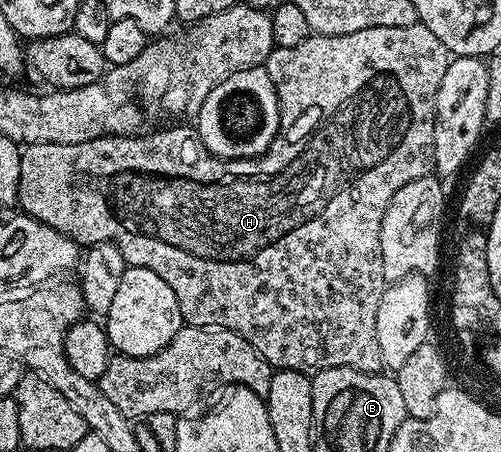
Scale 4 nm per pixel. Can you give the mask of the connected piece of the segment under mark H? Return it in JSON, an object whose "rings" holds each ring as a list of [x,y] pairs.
{"rings":[[[417,23],[412,26],[397,28],[396,26],[376,26],[368,30],[356,30],[356,34],[340,34],[339,36],[319,36],[312,34],[300,46],[288,46],[280,48],[275,46],[268,54],[265,62],[265,70],[272,78],[276,86],[278,95],[278,127],[280,129],[274,141],[268,146],[268,150],[259,156],[251,156],[249,160],[225,160],[223,156],[214,156],[206,149],[204,142],[198,137],[197,127],[190,128],[166,128],[163,132],[154,132],[151,136],[134,136],[135,134],[123,134],[120,136],[101,136],[88,142],[79,144],[28,144],[21,149],[20,158],[20,186],[18,187],[17,207],[23,208],[25,215],[32,220],[39,220],[41,224],[48,225],[49,228],[56,229],[60,234],[64,234],[70,240],[77,240],[79,245],[89,246],[100,242],[114,241],[120,250],[122,257],[126,259],[127,265],[132,268],[147,268],[152,270],[152,274],[160,274],[168,286],[172,286],[172,294],[176,294],[176,302],[180,302],[180,314],[183,325],[191,328],[227,328],[230,332],[240,334],[255,348],[260,355],[268,361],[271,369],[296,370],[313,374],[323,372],[329,368],[359,368],[361,372],[382,372],[384,365],[380,354],[380,342],[376,342],[376,310],[380,310],[382,296],[386,293],[388,281],[384,278],[384,258],[380,250],[380,226],[384,222],[384,210],[388,210],[388,202],[392,202],[392,194],[400,190],[400,186],[408,186],[421,176],[431,175],[434,166],[434,115],[436,114],[436,94],[440,90],[440,82],[444,82],[444,74],[448,70],[452,54],[428,30],[424,25]]]}

